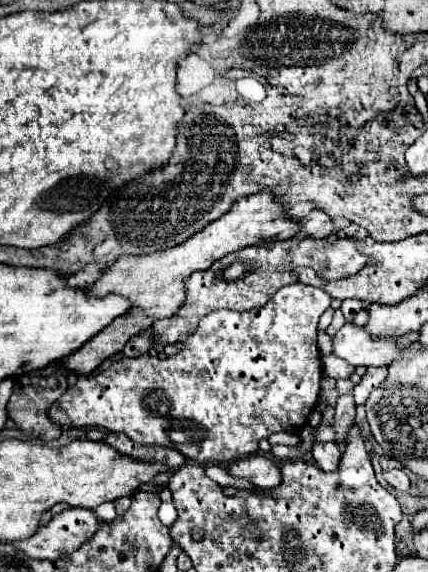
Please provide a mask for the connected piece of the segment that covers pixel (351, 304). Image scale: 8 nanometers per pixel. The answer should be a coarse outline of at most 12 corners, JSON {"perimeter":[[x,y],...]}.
{"perimeter":[[345,299],[341,311],[347,321],[353,321],[363,303],[357,299]]}

